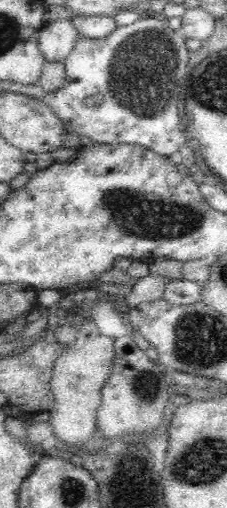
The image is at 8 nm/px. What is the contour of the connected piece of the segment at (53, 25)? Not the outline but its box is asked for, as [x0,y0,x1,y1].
[39,18,79,62]

